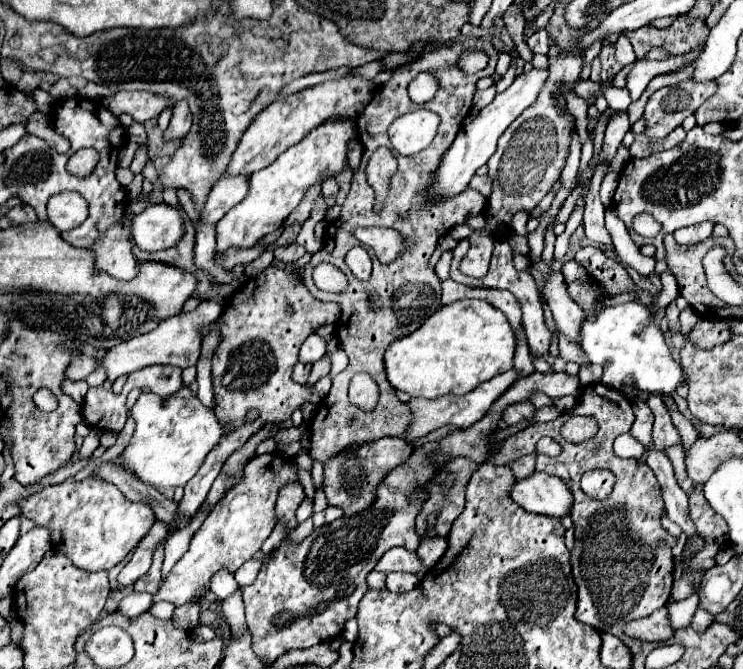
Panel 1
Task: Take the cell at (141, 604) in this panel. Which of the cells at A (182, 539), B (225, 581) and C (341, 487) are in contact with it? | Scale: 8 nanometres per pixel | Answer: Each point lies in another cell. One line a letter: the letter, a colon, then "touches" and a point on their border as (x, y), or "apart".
A: apart
B: apart
C: apart

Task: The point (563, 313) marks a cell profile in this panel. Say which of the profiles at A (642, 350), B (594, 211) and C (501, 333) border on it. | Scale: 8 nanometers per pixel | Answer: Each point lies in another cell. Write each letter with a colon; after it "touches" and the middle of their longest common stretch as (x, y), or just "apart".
A: touches (579, 330)
B: apart
C: apart

